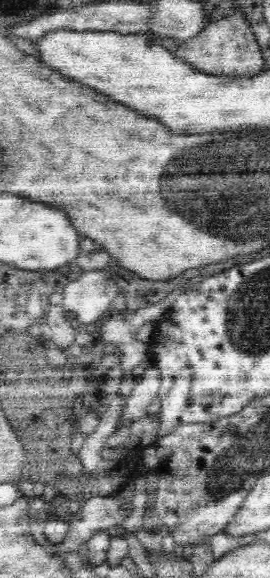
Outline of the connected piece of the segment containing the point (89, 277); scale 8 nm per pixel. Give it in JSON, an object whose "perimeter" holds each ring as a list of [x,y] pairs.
{"perimeter":[[[91,270],[83,272],[76,280],[70,281],[61,291],[63,301],[60,304],[65,312],[74,320],[82,324],[92,324],[108,317],[110,304],[121,295],[120,285],[110,277],[110,274]]]}

